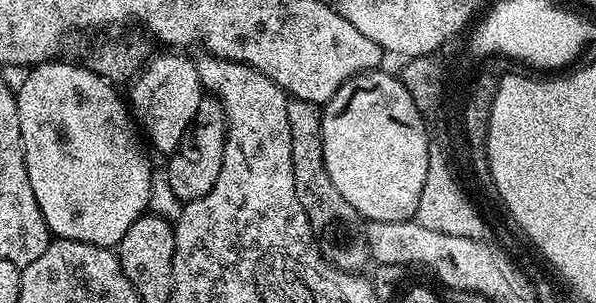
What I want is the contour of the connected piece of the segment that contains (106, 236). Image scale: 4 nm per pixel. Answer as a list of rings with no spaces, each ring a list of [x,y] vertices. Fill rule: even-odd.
[[[49,61],[36,64],[29,70],[25,83],[16,91],[18,125],[22,129],[22,145],[26,157],[26,177],[30,177],[30,189],[34,189],[34,201],[38,201],[38,209],[42,209],[42,217],[46,217],[46,225],[55,238],[73,239],[112,249],[120,244],[122,237],[126,237],[126,229],[130,229],[130,225],[134,225],[134,221],[138,221],[138,217],[148,211],[154,168],[148,164],[148,155],[144,152],[145,144],[142,142],[141,132],[132,118],[125,96],[121,92],[119,95],[116,92],[119,90],[113,84],[103,79],[98,73],[91,71],[87,65],[80,64],[79,67],[76,63],[60,62]]]

